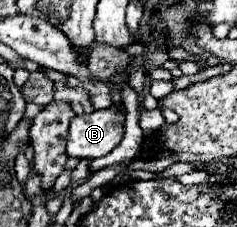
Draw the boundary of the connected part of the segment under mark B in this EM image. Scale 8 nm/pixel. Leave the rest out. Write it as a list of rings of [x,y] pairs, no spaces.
[[[118,107],[76,115],[70,121],[66,155],[74,159],[96,159],[108,155],[124,135],[124,115]]]

